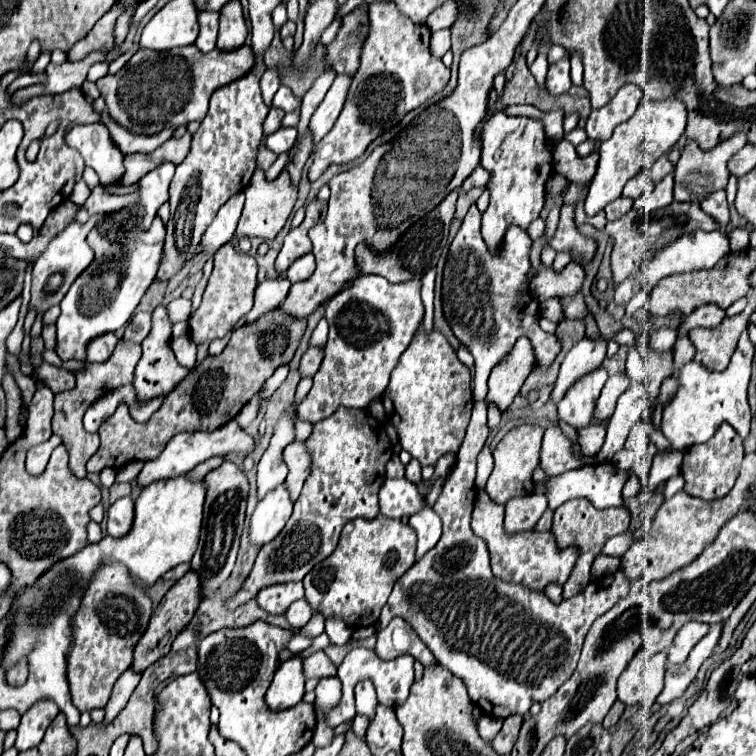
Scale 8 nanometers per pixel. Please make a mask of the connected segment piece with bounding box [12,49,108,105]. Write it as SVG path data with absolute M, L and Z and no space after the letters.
M92 51L90 55L86 55L84 59L76 61L76 63L62 63L62 65L54 65L50 63L46 73L48 73L48 83L46 85L34 85L34 87L26 87L26 89L20 89L12 95L12 101L18 105L18 103L24 103L36 95L42 95L42 93L64 93L64 91L70 91L72 87L82 87L84 79L86 79L86 73L88 69L96 63L96 61L104 61L106 59L106 51Z

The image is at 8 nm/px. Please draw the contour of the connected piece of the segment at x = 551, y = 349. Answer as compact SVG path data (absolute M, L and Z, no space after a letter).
M472 205L472 209L468 211L468 215L462 221L462 227L458 231L458 235L454 237L452 245L450 245L450 253L448 253L448 261L444 267L444 283L442 283L442 307L444 307L444 317L450 323L452 333L456 335L456 339L460 341L460 345L464 345L472 357L474 357L474 399L484 399L486 395L486 383L490 377L492 367L496 367L506 355L508 351L512 351L514 343L518 337L528 337L532 347L534 347L534 365L540 369L548 369L548 365L552 365L552 361L556 359L556 355L562 349L562 343L556 335L550 335L546 331L540 329L538 321L540 321L540 303L530 295L528 291L528 273L530 273L530 263L528 263L528 251L532 246L532 240L518 226L513 225L505 234L505 256L503 248L498 254L492 253L482 235L480 235L480 211L476 209L476 205Z

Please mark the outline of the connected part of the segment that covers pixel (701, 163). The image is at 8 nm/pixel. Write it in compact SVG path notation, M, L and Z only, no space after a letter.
M736 133L736 135L728 137L726 141L718 143L710 151L702 151L696 141L688 141L686 147L682 149L680 159L676 163L676 169L674 169L674 199L676 201L694 201L694 199L700 199L702 201L712 191L726 189L726 183L728 183L728 177L730 177L730 173L726 169L726 163L746 143L748 141L746 141L746 135L744 133Z

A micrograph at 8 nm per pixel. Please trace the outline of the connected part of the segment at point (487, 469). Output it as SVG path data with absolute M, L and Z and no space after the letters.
M484 447L480 451L480 455L478 455L478 477L476 477L476 485L478 487L484 487L486 485L486 479L490 477L492 467L494 467L492 451L490 451L490 447Z

